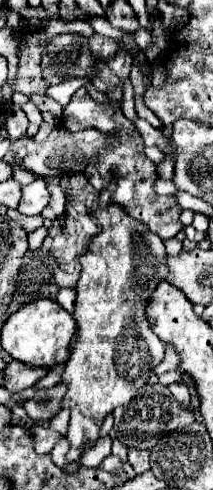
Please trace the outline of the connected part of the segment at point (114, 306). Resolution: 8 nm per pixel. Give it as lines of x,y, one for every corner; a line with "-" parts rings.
115,177
101,191
101,207
95,213
101,233
79,259
83,269
75,289
77,309
73,313
79,339
63,371
63,383
69,387
63,407
71,409
69,461
79,457
85,441
97,441
105,415
131,401
165,357
163,341
151,333
147,305
151,293
167,275
167,251
157,233
151,233
147,225
131,219
121,205
113,203
113,193

